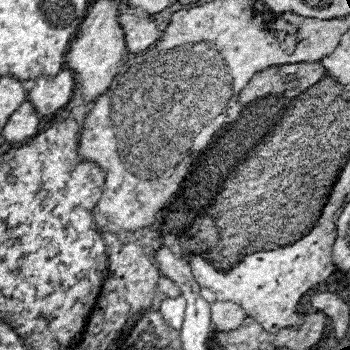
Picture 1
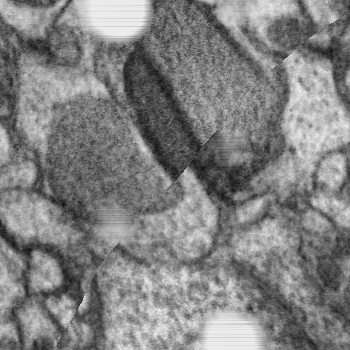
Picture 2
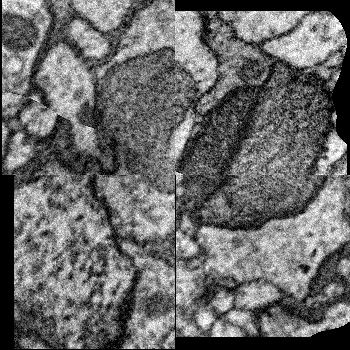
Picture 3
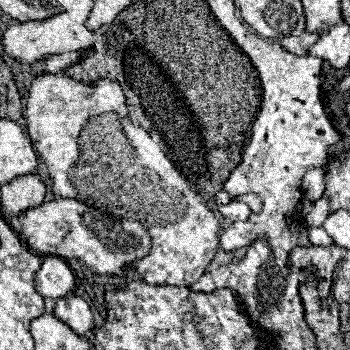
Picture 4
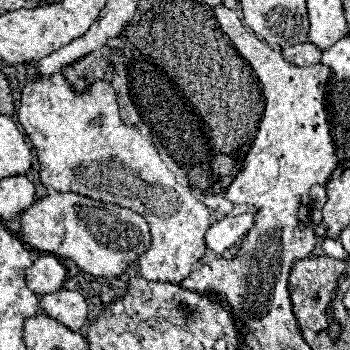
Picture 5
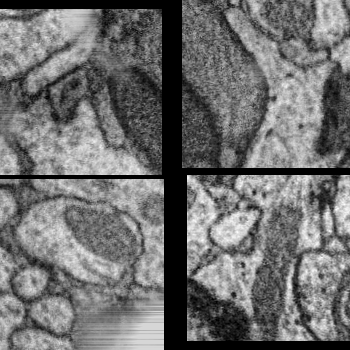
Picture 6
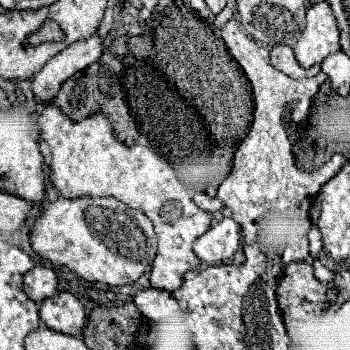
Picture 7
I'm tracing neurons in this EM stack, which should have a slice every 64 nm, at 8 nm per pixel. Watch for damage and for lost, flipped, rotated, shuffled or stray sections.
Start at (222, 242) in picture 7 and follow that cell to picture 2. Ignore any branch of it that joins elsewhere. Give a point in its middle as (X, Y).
(251, 211)

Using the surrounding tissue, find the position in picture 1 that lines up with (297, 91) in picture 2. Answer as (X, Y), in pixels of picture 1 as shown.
(287, 255)

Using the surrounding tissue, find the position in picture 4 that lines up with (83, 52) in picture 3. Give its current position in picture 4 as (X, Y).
(35, 193)

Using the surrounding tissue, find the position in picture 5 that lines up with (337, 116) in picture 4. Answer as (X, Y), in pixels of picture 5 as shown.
(344, 123)

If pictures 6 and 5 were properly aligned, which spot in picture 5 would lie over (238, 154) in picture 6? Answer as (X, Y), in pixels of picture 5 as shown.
(231, 162)

